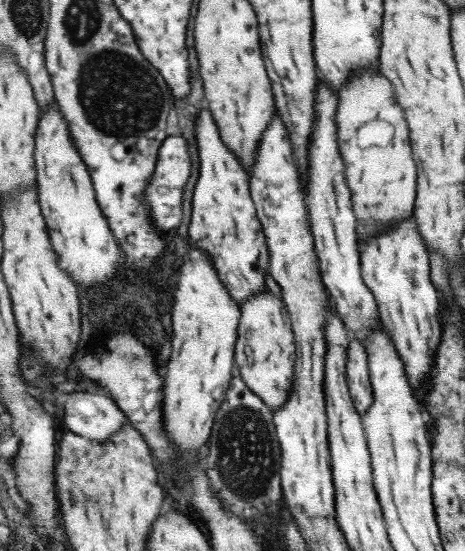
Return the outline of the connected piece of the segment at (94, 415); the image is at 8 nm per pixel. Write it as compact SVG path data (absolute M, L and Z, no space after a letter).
M73 392L63 407L65 431L97 441L109 441L130 418L113 398L89 392Z

